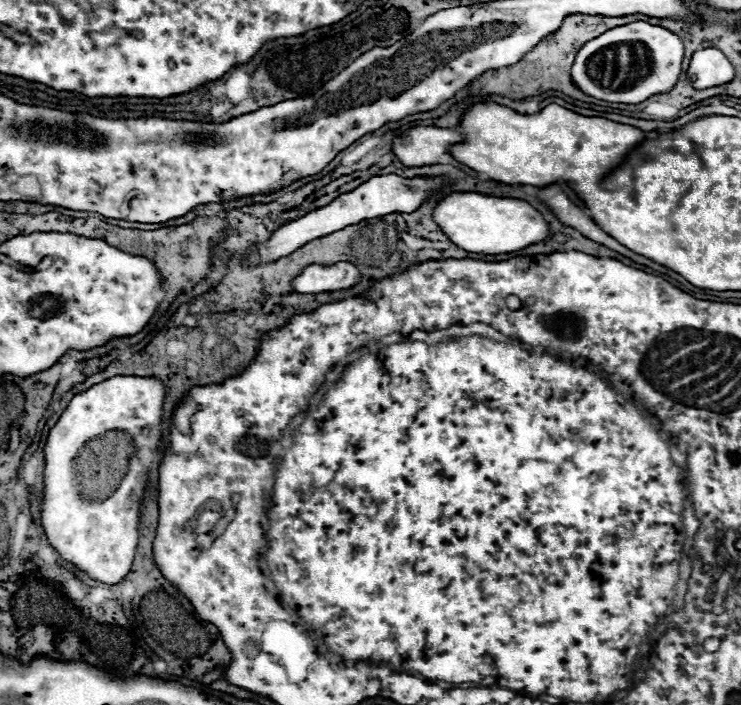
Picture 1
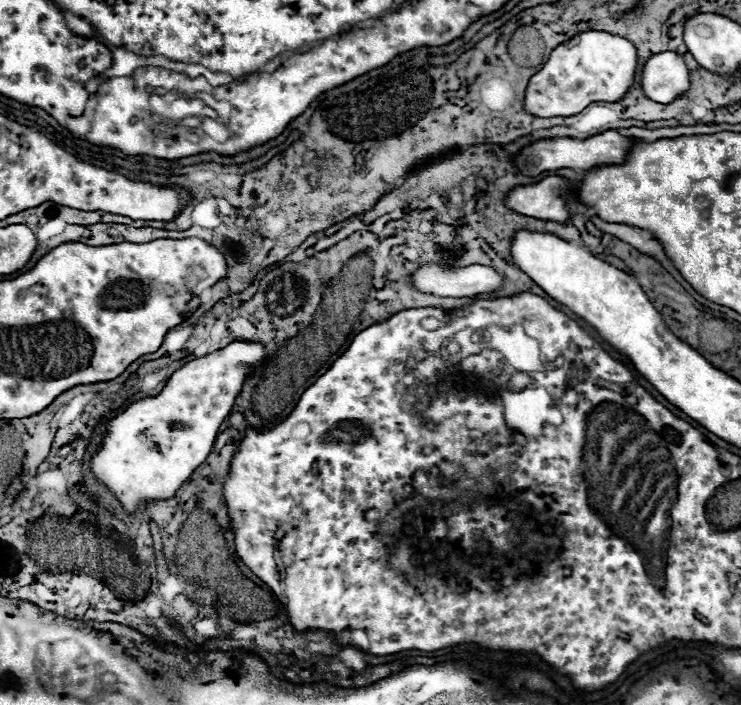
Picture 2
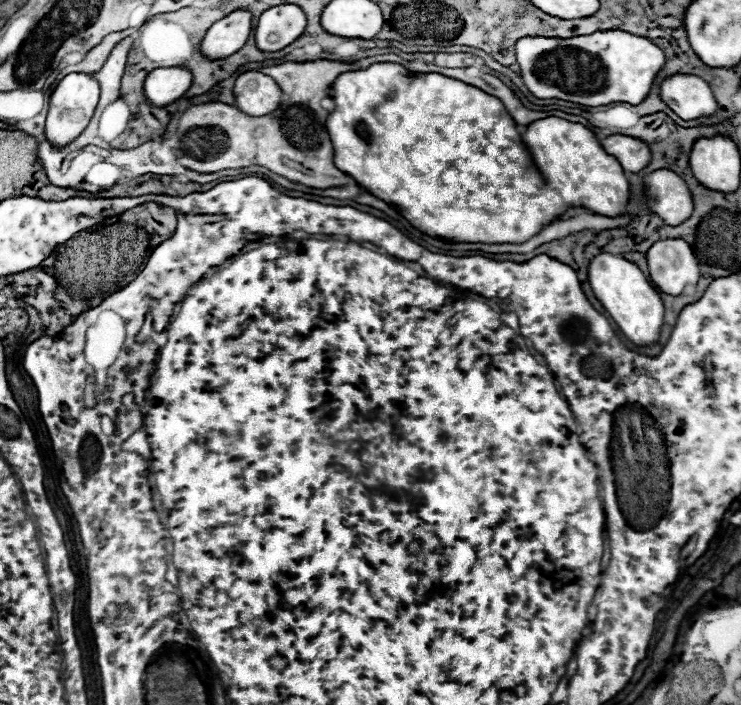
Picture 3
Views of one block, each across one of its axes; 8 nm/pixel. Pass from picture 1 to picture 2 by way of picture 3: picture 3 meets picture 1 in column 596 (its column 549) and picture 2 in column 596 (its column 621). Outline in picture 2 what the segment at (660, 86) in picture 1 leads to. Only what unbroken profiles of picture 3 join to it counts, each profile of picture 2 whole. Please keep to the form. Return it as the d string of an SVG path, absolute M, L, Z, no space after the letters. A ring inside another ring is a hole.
M602 30L580 32L556 46L542 70L530 78L524 108L534 116L550 118L574 116L592 102L618 102L634 84L636 64L638 54L630 40Z

